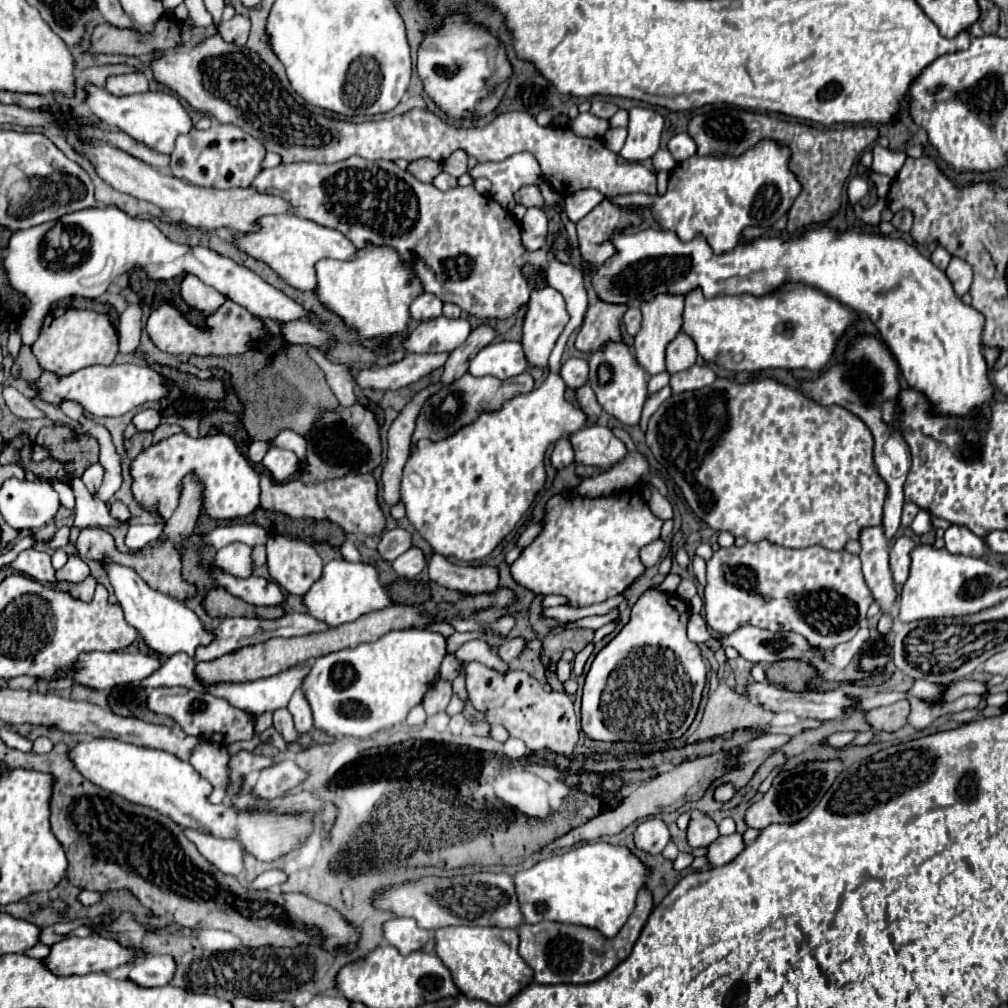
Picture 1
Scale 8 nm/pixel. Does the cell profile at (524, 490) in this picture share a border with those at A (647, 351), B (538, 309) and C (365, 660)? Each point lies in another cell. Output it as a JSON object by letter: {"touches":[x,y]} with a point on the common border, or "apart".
{"A":"apart","B":{"touches":[554,346]},"C":"apart"}

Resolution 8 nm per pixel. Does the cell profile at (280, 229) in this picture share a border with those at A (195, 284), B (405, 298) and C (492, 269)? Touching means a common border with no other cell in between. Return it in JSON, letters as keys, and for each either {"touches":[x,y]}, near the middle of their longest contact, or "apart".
{"A":"apart","B":{"touches":[331,258]},"C":{"touches":[325,227]}}

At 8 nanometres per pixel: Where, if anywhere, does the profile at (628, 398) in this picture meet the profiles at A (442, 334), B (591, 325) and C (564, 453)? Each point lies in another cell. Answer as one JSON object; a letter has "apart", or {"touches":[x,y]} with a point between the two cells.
{"A":"apart","B":{"touches":[605,343]},"C":"apart"}

